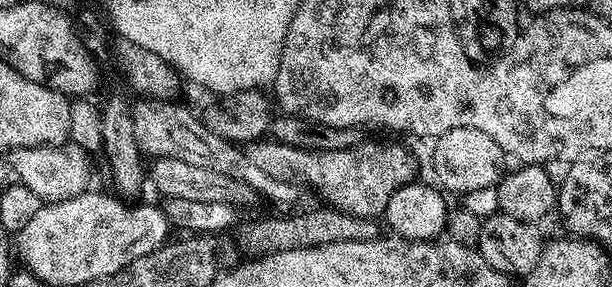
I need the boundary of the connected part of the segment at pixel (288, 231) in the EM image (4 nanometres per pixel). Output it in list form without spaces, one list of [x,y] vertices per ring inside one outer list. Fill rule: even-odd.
[[[322,207],[307,214],[277,216],[253,220],[240,226],[237,240],[247,256],[259,257],[273,252],[292,251],[293,248],[323,246],[325,243],[364,242],[378,237],[378,223],[374,219],[354,217],[334,207]]]

